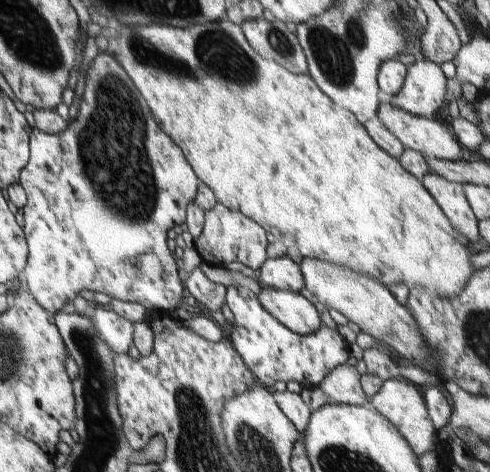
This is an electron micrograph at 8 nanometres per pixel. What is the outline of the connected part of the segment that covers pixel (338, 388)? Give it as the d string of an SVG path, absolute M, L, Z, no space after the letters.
M345 363L335 367L323 381L321 391L331 399L333 405L355 405L365 399L361 385L359 385L359 373L355 371L355 363Z

